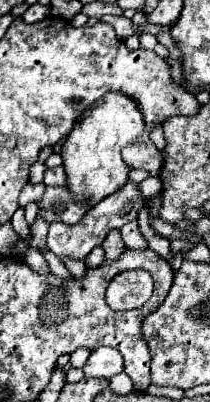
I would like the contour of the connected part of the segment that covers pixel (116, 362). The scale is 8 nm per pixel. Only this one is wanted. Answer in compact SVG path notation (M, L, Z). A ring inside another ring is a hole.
M100 348L94 350L84 364L84 374L90 378L106 378L110 380L112 376L124 372L124 358L120 356L118 350L112 348Z

